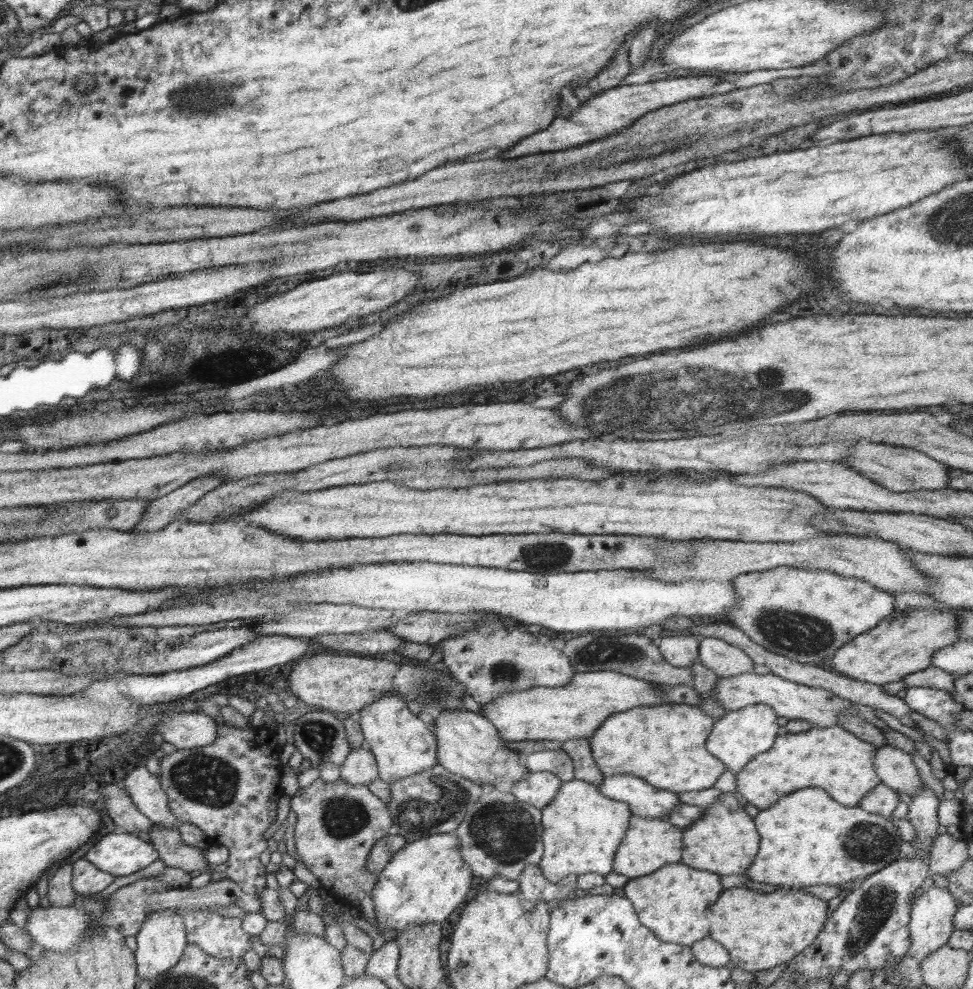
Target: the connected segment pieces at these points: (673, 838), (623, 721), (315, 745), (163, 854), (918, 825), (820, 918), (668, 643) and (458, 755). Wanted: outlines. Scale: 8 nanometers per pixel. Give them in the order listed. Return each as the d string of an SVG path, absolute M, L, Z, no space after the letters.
M632 815L628 830L615 852L613 872L624 874L629 879L646 876L661 866L680 863L682 856L683 829L674 826L666 818L650 818Z
M662 703L635 706L611 714L594 731L589 738L592 758L606 776L626 773L675 793L704 790L713 787L726 769L720 759L706 751L713 721L698 705Z
M327 710L308 712L294 721L293 743L304 760L319 768L324 762L341 766L352 748L348 744L343 720Z
M153 823L148 836L150 836L153 847L158 851L158 858L164 861L166 867L181 868L187 873L193 870L212 873L203 850L186 845L180 837L178 828Z
M926 786L921 793L912 797L912 803L908 807L907 820L916 831L915 841L912 843L918 850L928 851L933 845L933 839L937 836L938 822L937 812L939 800L934 791Z
M747 887L722 890L716 902L706 910L710 921L709 937L719 942L728 952L730 962L749 973L768 970L779 964L788 963L817 938L827 921L828 901L804 892L801 888L782 889L771 894L758 894Z
M670 636L657 640L659 652L666 662L675 667L691 667L698 662L699 642L696 636Z
M466 709L437 713L433 733L437 738L438 764L458 776L482 784L485 789L500 782L513 785L529 773L523 766L521 753L510 750L497 728L480 713Z

